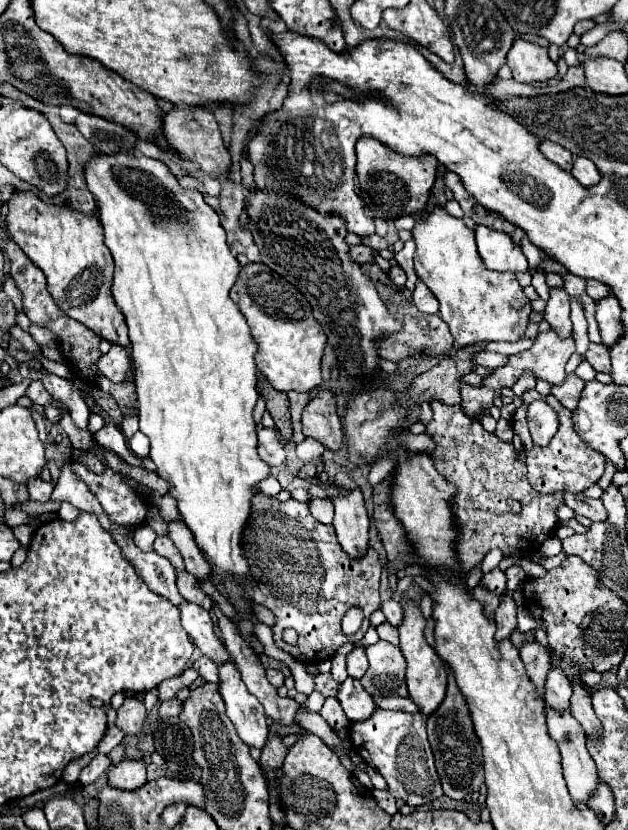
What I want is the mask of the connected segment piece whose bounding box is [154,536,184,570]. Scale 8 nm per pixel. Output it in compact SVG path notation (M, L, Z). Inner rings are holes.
M158 536L154 542L154 552L158 552L160 556L168 558L176 570L184 570L184 560L182 554L178 552L178 548L174 548L174 542L170 540L170 536Z

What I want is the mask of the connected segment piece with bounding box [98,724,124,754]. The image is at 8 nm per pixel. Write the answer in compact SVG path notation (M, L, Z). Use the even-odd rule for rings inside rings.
M108 724L108 730L104 734L104 740L102 740L102 744L98 744L98 752L108 754L114 746L118 746L122 742L122 738L124 738L122 730L118 730L114 724Z

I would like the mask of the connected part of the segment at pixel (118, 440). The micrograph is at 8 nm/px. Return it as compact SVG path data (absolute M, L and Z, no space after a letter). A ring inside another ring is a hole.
M112 422L104 424L104 428L98 430L98 432L94 434L94 438L96 438L96 442L98 442L100 446L104 446L104 448L116 452L116 454L118 454L120 458L124 458L128 464L142 466L142 460L140 460L140 458L126 446L126 438L124 438L124 434L122 434Z

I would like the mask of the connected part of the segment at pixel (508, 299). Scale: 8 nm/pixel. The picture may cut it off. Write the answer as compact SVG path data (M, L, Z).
M434 208L428 218L414 218L414 268L418 278L426 282L438 298L440 318L450 326L456 346L464 348L490 340L518 342L526 334L532 306L516 276L512 272L494 272L484 268L476 250L474 230L466 228L460 218L450 216L444 208Z

